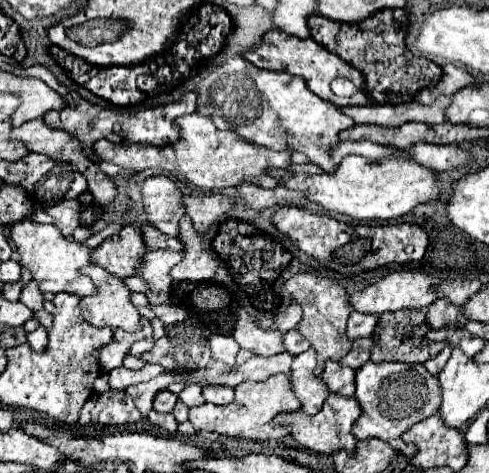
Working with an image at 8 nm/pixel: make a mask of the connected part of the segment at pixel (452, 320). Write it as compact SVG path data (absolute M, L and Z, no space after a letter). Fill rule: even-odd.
M436 299L426 313L426 321L430 327L464 327L466 315L462 315L462 307L450 303L448 299Z

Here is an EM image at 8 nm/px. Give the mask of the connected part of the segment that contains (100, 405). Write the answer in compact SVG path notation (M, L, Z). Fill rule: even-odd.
M108 389L98 397L96 407L92 409L92 423L98 425L130 425L138 423L140 419L142 415L126 391Z

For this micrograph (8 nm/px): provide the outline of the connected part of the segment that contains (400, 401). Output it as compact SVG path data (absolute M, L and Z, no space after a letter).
M366 363L356 369L356 395L362 403L362 415L354 425L354 437L364 441L378 437L392 445L406 457L414 457L418 451L402 441L402 433L414 427L420 419L438 413L438 403L442 403L442 393L438 391L436 375L430 375L420 363Z

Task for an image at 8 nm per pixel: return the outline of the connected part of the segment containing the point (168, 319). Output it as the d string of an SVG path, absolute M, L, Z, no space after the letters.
M156 305L156 307L152 307L152 309L154 309L156 317L158 317L160 321L164 321L166 325L172 325L172 323L184 321L184 319L188 317L186 309L180 307L180 305Z

